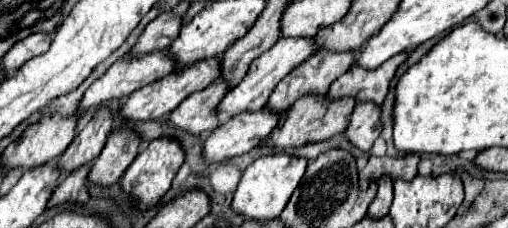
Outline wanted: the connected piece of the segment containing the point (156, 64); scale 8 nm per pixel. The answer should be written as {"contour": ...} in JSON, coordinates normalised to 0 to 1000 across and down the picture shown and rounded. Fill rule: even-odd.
{"contour":[[[319,224],[295,232],[264,268],[228,268],[197,346],[189,346],[165,408],[154,487],[205,461],[220,434],[240,434],[268,390],[311,355],[335,320],[335,276],[319,259]]]}

